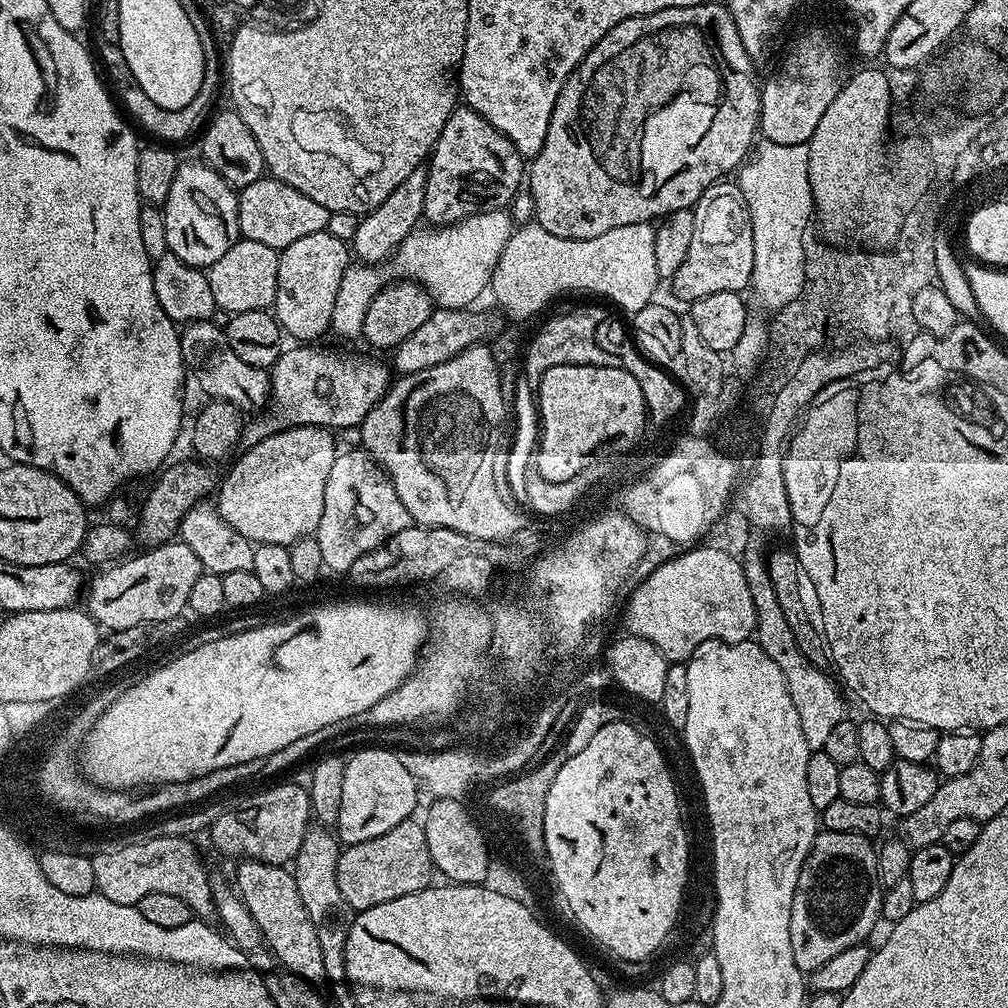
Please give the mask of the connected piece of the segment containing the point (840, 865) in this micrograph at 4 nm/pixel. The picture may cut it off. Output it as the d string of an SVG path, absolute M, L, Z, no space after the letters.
M824 830L817 835L814 846L802 866L802 874L798 874L798 886L794 890L794 906L790 910L790 946L794 946L794 962L798 962L801 972L805 974L817 972L819 968L826 966L826 962L830 962L830 958L834 958L837 954L842 954L842 950L850 950L850 946L865 943L869 939L867 936L875 930L876 923L881 923L880 901L882 899L882 885L878 878L878 852L874 844L872 848L872 844L873 841L869 837L859 836L858 834L838 834L837 832Z

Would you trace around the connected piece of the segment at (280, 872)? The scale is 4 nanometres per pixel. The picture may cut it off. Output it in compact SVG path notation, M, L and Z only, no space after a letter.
M247 858L237 864L240 865L236 868L235 891L257 923L266 948L284 963L281 965L287 971L309 982L323 981L325 975L318 933L314 930L314 922L310 922L310 914L306 914L306 906L302 906L302 897L298 895L298 886L291 871L279 864Z

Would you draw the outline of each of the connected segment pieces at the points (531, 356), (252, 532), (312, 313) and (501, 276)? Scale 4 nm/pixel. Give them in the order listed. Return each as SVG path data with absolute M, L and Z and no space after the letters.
M596 306L577 307L573 314L565 317L564 320L555 320L555 324L548 321L541 323L537 330L536 337L527 341L526 351L523 353L524 371L522 380L536 380L536 376L542 378L550 366L614 366L621 367L620 356L616 349L604 352L604 332L596 332L600 328L600 316L596 316Z
M304 424L301 428L288 428L268 436L258 446L241 451L235 457L236 465L228 472L228 477L221 479L214 496L216 509L221 518L242 538L258 544L290 545L301 540L303 536L313 535L322 518L322 506L326 494L326 478L330 478L330 466L334 466L338 455L336 440L327 428L315 428Z
M327 230L318 234L306 234L298 242L290 242L280 252L278 262L278 290L274 315L281 329L296 342L316 342L320 335L332 326L334 298L338 298L338 286L342 274L350 266L350 248L347 243Z
M529 222L515 229L512 237L506 242L498 258L498 266L492 275L490 296L504 307L504 312L512 320L528 320L535 312L540 312L551 300L559 298L563 292L593 292L596 296L605 296L613 300L628 314L642 310L642 306L653 303L656 284L661 283L658 265L654 258L654 238L656 229L651 223L634 226L618 226L618 230L606 230L598 238L571 240L558 238L547 232L535 222Z

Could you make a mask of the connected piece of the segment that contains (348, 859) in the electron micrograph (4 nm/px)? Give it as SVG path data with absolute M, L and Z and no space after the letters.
M416 818L403 820L398 826L394 826L394 830L378 834L378 838L347 845L338 858L338 890L342 890L346 902L350 902L356 912L366 910L370 906L378 906L382 902L390 902L394 898L402 898L402 894L414 894L427 888L433 883L432 876L434 877L434 869L426 846L424 826Z

